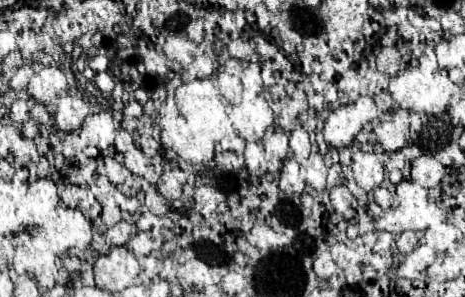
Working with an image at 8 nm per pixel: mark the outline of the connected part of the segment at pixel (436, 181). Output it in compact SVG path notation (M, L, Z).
M424 153L415 159L411 167L411 179L426 177L430 189L438 187L446 175L443 165L431 153Z

